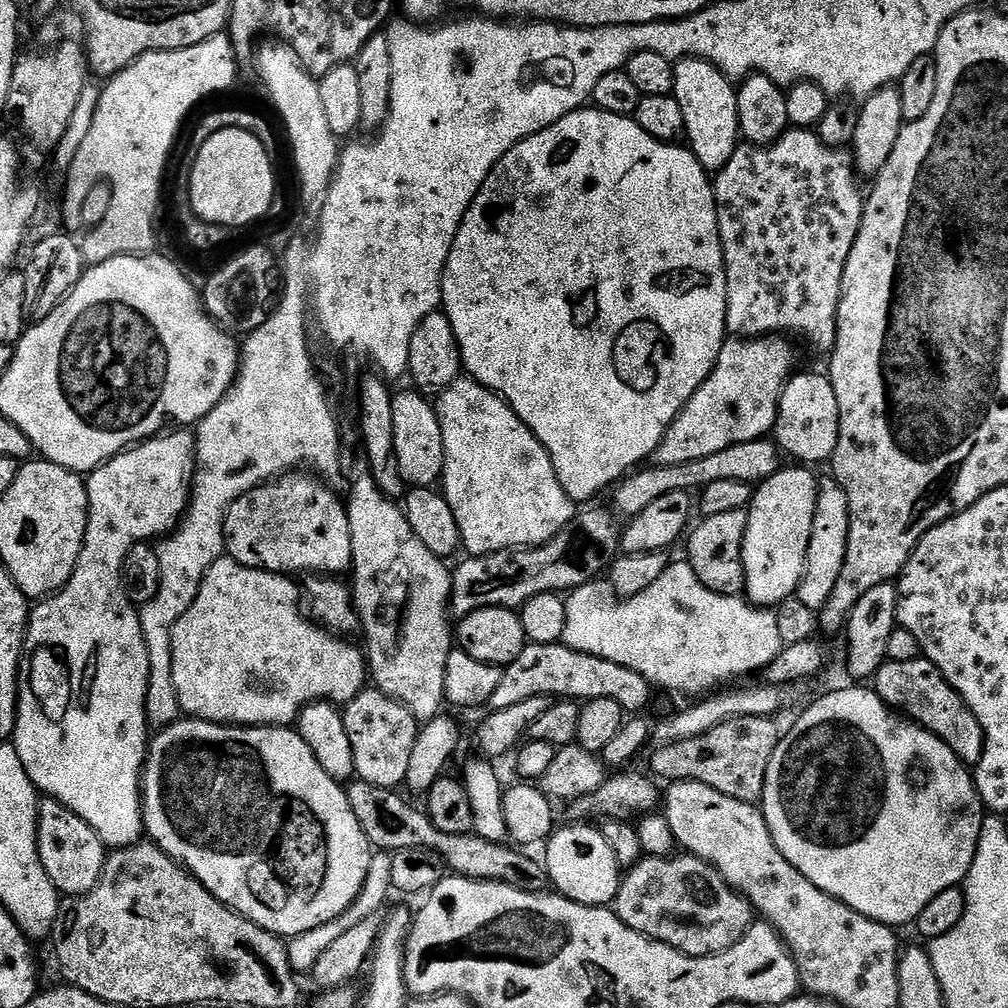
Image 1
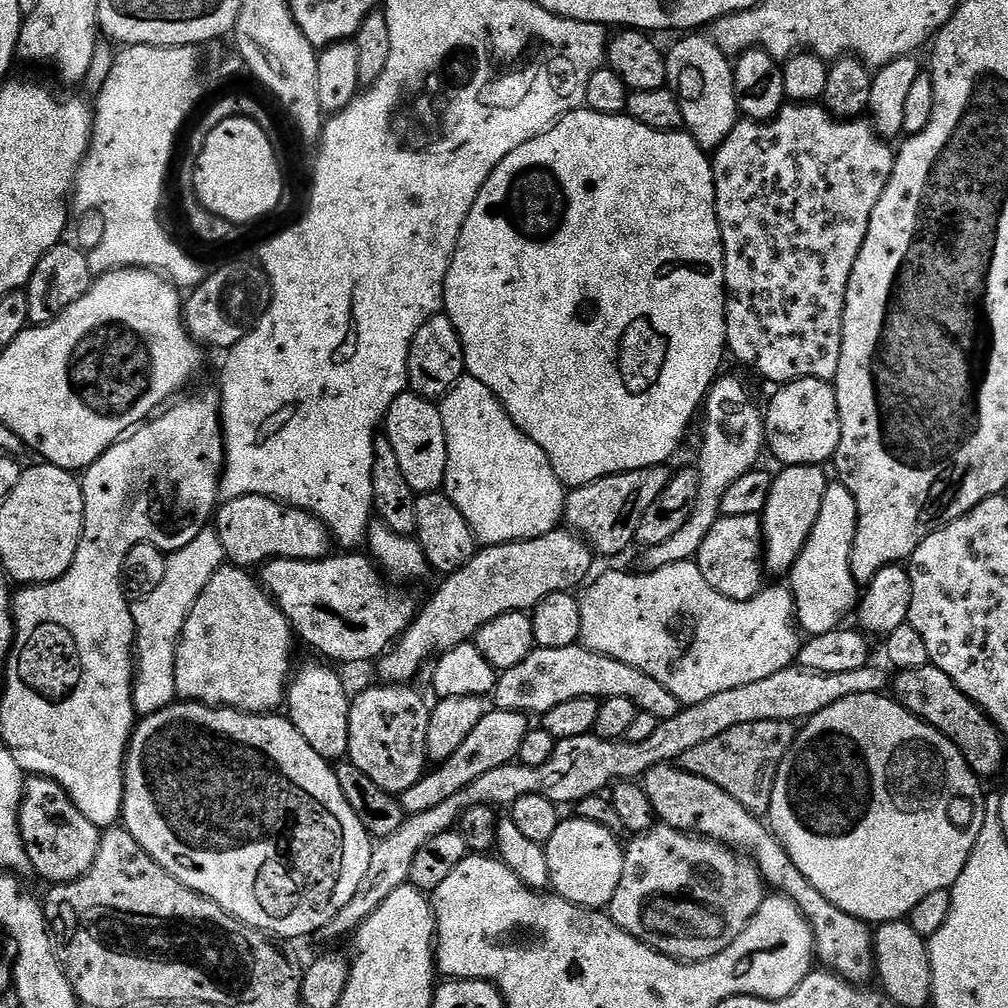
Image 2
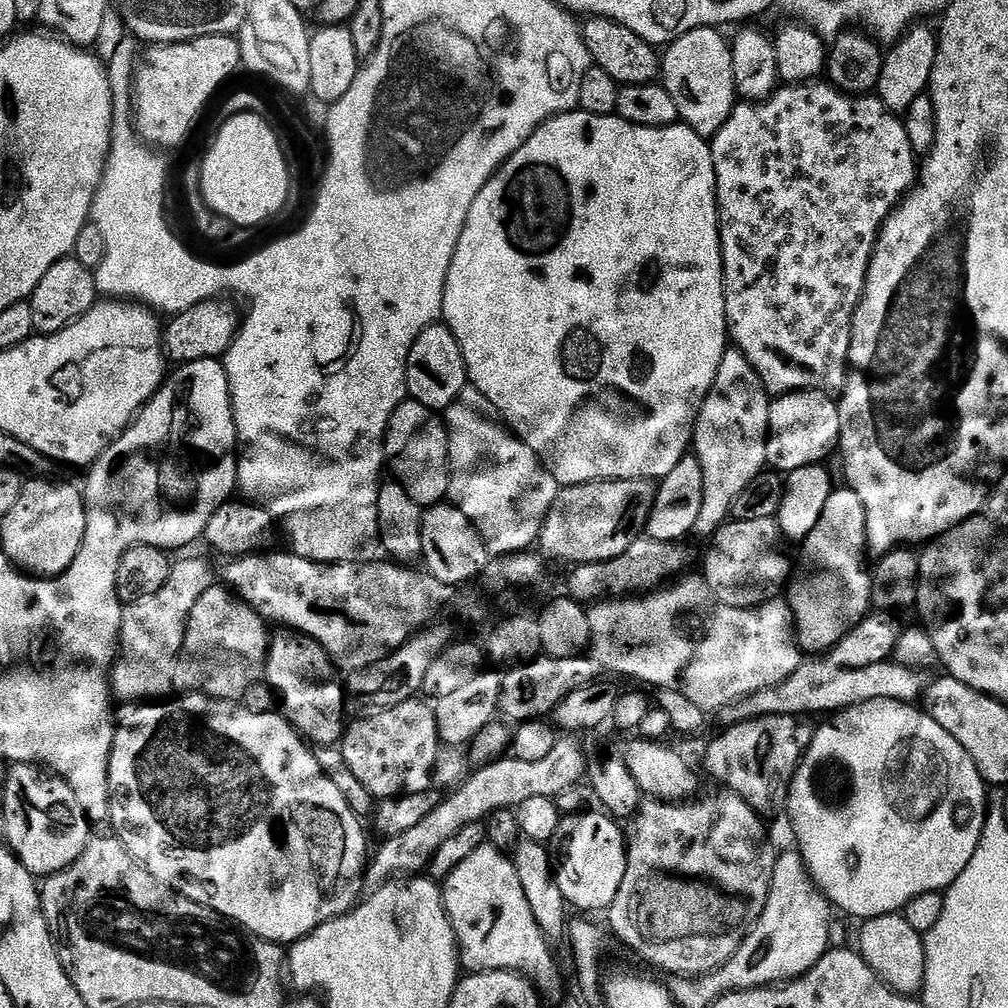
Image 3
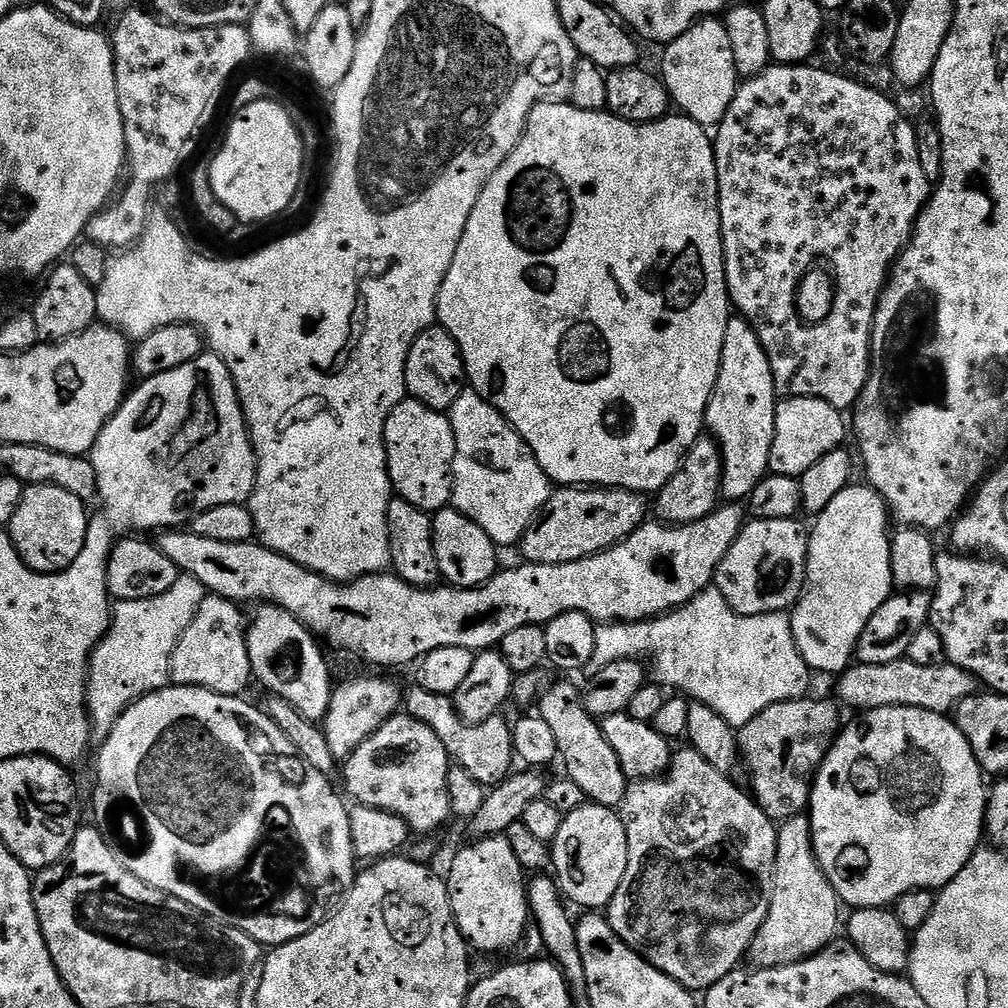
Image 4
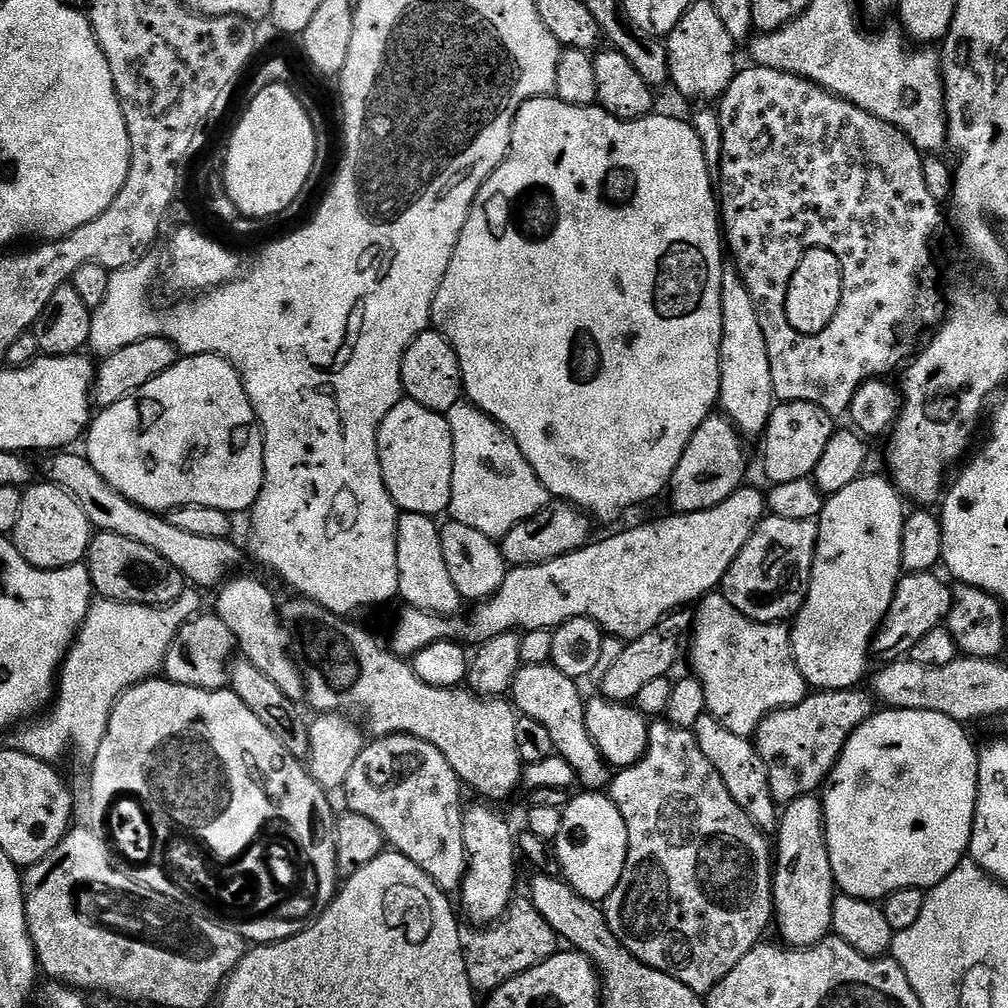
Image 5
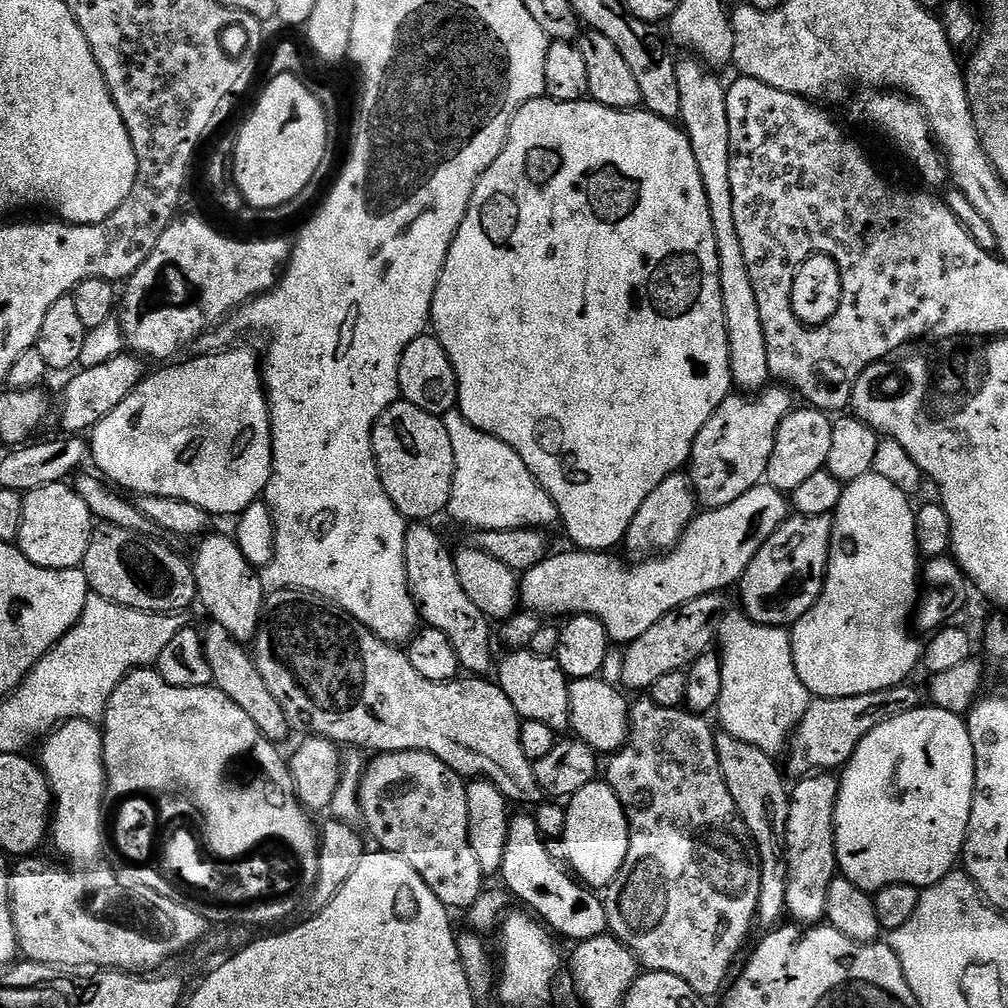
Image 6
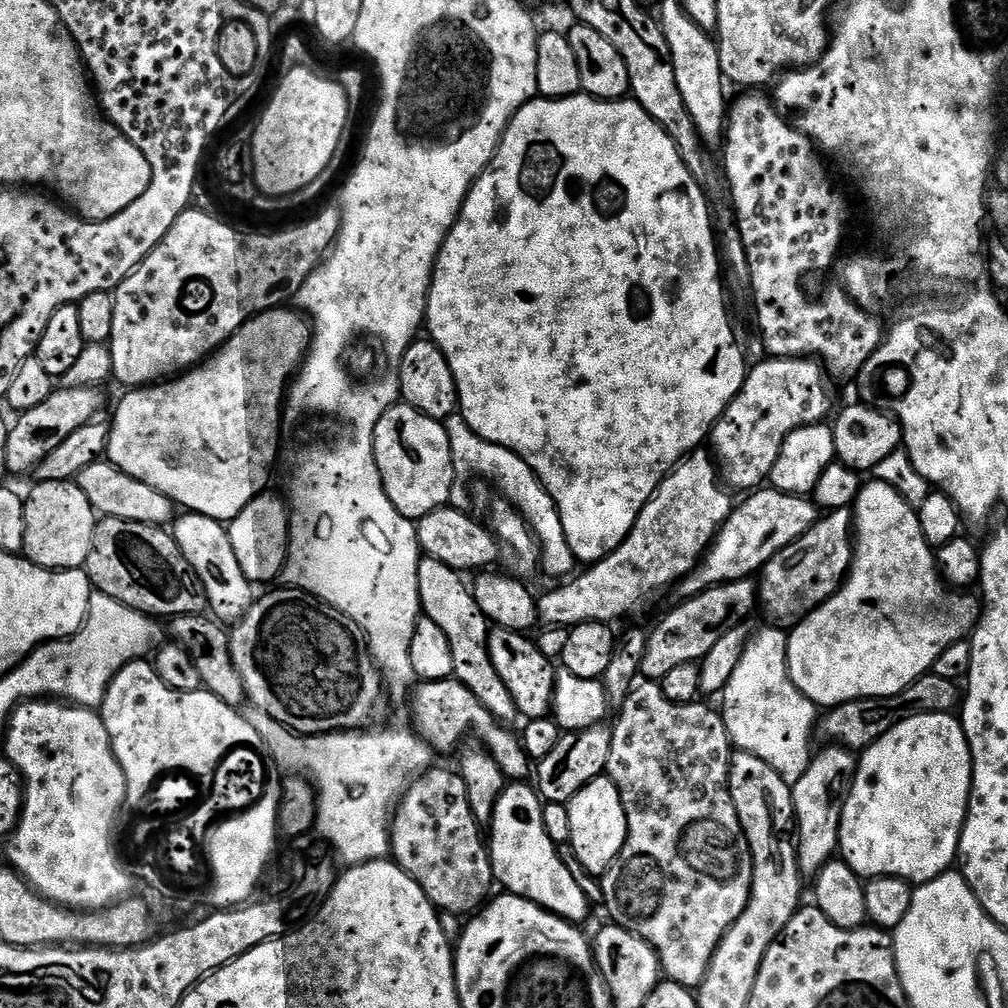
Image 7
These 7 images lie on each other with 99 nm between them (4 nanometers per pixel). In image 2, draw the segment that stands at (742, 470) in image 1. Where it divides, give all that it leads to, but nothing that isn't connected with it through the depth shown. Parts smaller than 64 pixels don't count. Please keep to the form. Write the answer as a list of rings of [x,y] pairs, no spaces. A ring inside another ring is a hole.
[[[664,466],[639,468],[604,476],[593,484],[573,488],[564,498],[563,523],[579,536],[593,553],[616,556],[628,547],[633,547],[638,526],[642,526],[642,514],[654,506],[658,494],[666,490],[673,473]]]

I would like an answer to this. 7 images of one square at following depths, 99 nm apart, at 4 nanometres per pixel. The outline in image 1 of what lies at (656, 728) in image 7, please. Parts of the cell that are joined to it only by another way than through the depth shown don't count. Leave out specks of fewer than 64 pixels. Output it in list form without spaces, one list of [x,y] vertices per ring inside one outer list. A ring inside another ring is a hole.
[[[673,854],[671,856],[644,856],[640,861],[633,867],[627,869],[623,873],[620,881],[620,888],[616,892],[616,898],[614,901],[614,911],[616,917],[619,918],[623,924],[630,926],[630,930],[637,932],[639,936],[649,936],[652,940],[662,942],[666,946],[676,948],[680,952],[684,952],[688,956],[712,956],[715,952],[724,952],[730,946],[734,946],[738,943],[745,934],[748,933],[749,928],[754,923],[754,909],[749,904],[746,897],[740,895],[739,892],[735,892],[732,887],[727,884],[722,878],[722,874],[712,864],[708,864],[702,858],[691,854]]]

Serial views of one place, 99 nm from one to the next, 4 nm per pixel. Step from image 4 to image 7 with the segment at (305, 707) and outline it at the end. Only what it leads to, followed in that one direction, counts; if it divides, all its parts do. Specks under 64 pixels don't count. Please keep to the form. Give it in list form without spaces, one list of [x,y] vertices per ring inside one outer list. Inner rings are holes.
[[[185,511],[177,515],[170,531],[176,539],[178,550],[182,550],[186,562],[190,562],[194,574],[202,582],[208,599],[207,611],[225,626],[236,625],[254,603],[254,586],[248,581],[246,574],[242,574],[242,566],[238,566],[238,557],[234,555],[227,527],[214,518]]]

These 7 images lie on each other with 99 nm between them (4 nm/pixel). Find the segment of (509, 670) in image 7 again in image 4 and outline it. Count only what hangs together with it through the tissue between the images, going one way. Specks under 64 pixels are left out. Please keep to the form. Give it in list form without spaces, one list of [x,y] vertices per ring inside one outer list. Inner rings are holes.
[[[549,683],[540,693],[538,715],[549,724],[558,742],[559,759],[564,760],[567,779],[573,780],[582,790],[585,801],[603,808],[619,809],[626,798],[629,779],[614,754],[614,746],[606,742],[601,721],[586,710],[581,689],[572,684]]]

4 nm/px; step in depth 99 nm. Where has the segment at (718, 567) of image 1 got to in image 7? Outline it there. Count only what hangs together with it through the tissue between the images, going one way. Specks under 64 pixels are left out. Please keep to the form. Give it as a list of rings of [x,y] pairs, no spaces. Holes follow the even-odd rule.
[[[843,508],[821,515],[816,525],[806,534],[802,534],[802,538],[790,542],[790,546],[786,546],[782,550],[778,550],[778,554],[774,554],[774,558],[770,558],[770,562],[764,564],[758,576],[758,604],[762,612],[764,608],[765,614],[772,619],[769,621],[780,626],[791,625],[793,622],[803,620],[819,604],[829,600],[844,583],[848,570],[852,566],[853,547],[854,512],[852,508]]]

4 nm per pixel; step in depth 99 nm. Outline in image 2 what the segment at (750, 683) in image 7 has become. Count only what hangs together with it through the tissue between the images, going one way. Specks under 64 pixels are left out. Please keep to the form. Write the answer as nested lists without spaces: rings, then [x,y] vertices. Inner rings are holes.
[[[695,559],[674,562],[662,566],[656,571],[638,574],[640,576],[620,570],[610,570],[600,575],[596,580],[594,578],[579,593],[579,610],[582,614],[580,642],[583,647],[590,649],[592,652],[601,653],[620,662],[626,662],[627,665],[650,674],[650,678],[662,682],[662,686],[666,686],[666,690],[670,690],[670,694],[674,694],[674,698],[678,698],[681,705],[687,706],[698,702],[706,702],[706,698],[714,698],[714,694],[722,694],[722,690],[734,690],[734,686],[750,686],[750,682],[759,682],[761,678],[770,678],[770,674],[778,674],[778,670],[786,670],[797,663],[802,640],[801,637],[796,637],[798,628],[794,623],[794,601],[791,587],[771,588],[771,586],[768,586],[746,602],[731,600],[722,594],[718,594],[718,590],[714,590],[714,586],[710,586],[710,582],[706,582],[706,578],[702,578],[702,570],[697,566]]]

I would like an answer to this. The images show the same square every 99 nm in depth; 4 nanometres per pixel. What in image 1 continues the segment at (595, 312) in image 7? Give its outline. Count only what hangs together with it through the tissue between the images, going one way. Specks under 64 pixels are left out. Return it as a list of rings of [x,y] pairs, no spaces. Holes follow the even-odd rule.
[[[585,106],[575,112],[566,114],[546,130],[521,140],[520,143],[513,146],[496,163],[494,170],[486,178],[484,185],[480,187],[480,193],[476,195],[474,202],[468,207],[464,221],[461,222],[459,230],[456,231],[456,237],[444,267],[442,311],[447,316],[450,326],[454,326],[454,334],[458,338],[458,346],[460,347],[463,371],[471,379],[477,380],[479,384],[489,388],[491,392],[498,393],[514,410],[514,414],[518,414],[518,418],[522,418],[522,422],[526,422],[528,429],[538,438],[538,442],[542,442],[542,446],[550,454],[554,474],[558,474],[558,482],[562,482],[562,490],[566,490],[566,494],[573,502],[581,502],[580,500],[588,500],[584,502],[595,501],[592,499],[603,488],[609,487],[608,489],[611,489],[613,485],[625,479],[633,469],[643,465],[651,457],[654,449],[662,442],[666,430],[674,422],[676,415],[684,409],[688,399],[698,390],[698,386],[702,386],[704,379],[712,373],[712,367],[715,366],[718,354],[722,350],[726,337],[729,335],[727,322],[728,283],[726,282],[726,270],[724,269],[724,251],[722,250],[720,231],[718,230],[716,194],[713,181],[710,179],[709,173],[704,171],[703,166],[698,162],[698,158],[692,151],[676,142],[663,144],[661,140],[655,140],[650,134],[646,134],[646,130],[642,130],[642,126],[636,124],[633,117],[610,114],[595,106]]]

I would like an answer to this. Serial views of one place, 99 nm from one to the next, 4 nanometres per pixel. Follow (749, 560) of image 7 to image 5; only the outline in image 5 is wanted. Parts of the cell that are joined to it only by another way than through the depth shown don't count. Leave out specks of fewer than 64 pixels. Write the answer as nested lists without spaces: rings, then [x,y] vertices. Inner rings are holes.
[[[745,486],[726,498],[726,502],[710,510],[671,514],[665,520],[640,524],[637,528],[628,528],[617,536],[606,537],[605,540],[597,539],[588,543],[585,548],[579,548],[545,564],[512,568],[498,591],[489,600],[479,601],[468,617],[464,617],[464,614],[433,616],[430,612],[405,607],[404,613],[396,620],[390,647],[397,656],[411,658],[439,640],[454,640],[465,646],[479,646],[490,638],[498,638],[498,634],[519,633],[521,630],[555,630],[574,618],[587,616],[609,637],[617,636],[620,642],[637,640],[642,638],[642,634],[646,634],[646,630],[654,630],[658,622],[662,622],[673,612],[687,609],[703,600],[709,592],[717,591],[723,585],[724,575],[730,570],[730,566],[734,566],[734,560],[738,558],[738,554],[742,554],[742,548],[746,546],[746,542],[750,542],[756,527],[764,521],[767,512],[765,493]]]

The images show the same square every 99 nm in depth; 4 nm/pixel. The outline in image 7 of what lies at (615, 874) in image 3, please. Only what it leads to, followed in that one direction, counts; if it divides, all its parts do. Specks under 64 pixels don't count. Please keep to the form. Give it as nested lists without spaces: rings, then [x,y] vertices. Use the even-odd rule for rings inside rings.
[[[602,775],[597,780],[590,781],[582,790],[578,790],[578,794],[574,794],[574,798],[569,800],[567,805],[572,831],[570,843],[581,869],[598,878],[603,877],[628,840],[626,810],[622,806],[618,790],[607,775]]]

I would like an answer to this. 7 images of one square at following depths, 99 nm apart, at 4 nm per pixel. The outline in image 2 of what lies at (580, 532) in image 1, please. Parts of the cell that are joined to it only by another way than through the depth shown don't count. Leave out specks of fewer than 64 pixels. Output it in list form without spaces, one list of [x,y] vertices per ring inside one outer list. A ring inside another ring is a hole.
[[[568,530],[548,532],[533,540],[481,547],[466,566],[441,579],[444,581],[429,598],[428,605],[419,609],[404,635],[379,657],[375,665],[379,679],[386,684],[411,685],[424,663],[427,665],[437,654],[454,650],[454,646],[469,643],[486,622],[494,622],[502,614],[528,612],[550,594],[579,589],[589,579],[592,559],[592,549]]]

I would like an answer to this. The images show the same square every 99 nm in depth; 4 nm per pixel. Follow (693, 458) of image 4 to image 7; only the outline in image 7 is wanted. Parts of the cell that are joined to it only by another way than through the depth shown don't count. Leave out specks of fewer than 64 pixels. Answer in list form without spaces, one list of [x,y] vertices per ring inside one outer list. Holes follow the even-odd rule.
[[[781,356],[775,358],[764,358],[761,364],[756,364],[747,369],[744,385],[742,390],[730,402],[730,406],[719,416],[715,424],[710,429],[710,445],[711,451],[714,453],[715,459],[718,461],[719,471],[722,473],[722,480],[729,489],[737,490],[736,488],[748,488],[744,490],[756,490],[761,487],[771,477],[772,467],[774,462],[778,462],[778,454],[782,450],[782,442],[786,442],[786,438],[794,430],[798,430],[802,426],[810,426],[811,424],[818,424],[827,421],[829,418],[828,411],[832,408],[832,396],[828,393],[828,384],[830,385],[829,377],[826,375],[823,367],[815,359],[801,358],[799,356],[791,356],[790,358],[782,358]]]

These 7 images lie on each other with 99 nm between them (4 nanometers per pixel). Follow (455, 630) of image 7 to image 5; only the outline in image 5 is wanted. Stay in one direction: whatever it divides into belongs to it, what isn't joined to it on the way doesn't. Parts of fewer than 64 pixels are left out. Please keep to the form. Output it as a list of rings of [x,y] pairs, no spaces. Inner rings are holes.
[[[400,512],[398,515],[398,590],[399,599],[410,608],[430,612],[433,616],[454,616],[465,607],[464,597],[458,594],[454,578],[446,567],[440,541],[441,525],[426,514]]]

